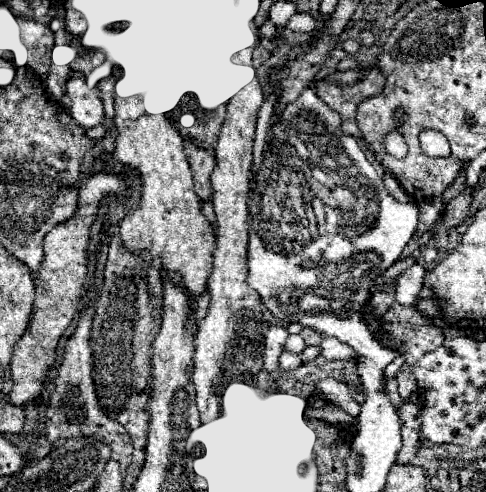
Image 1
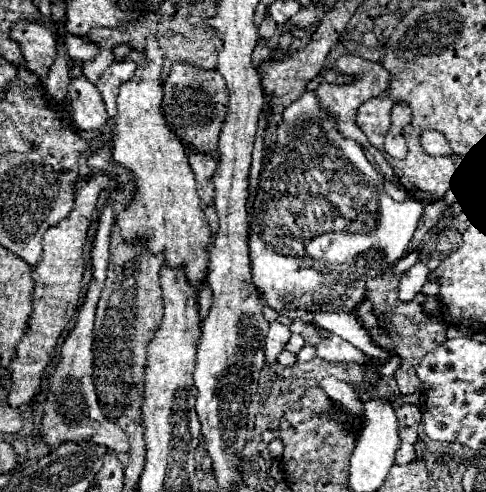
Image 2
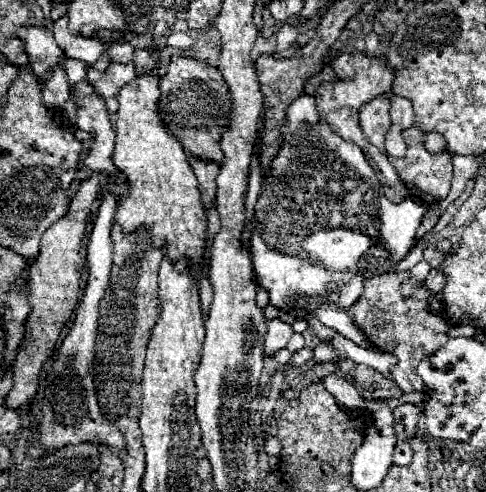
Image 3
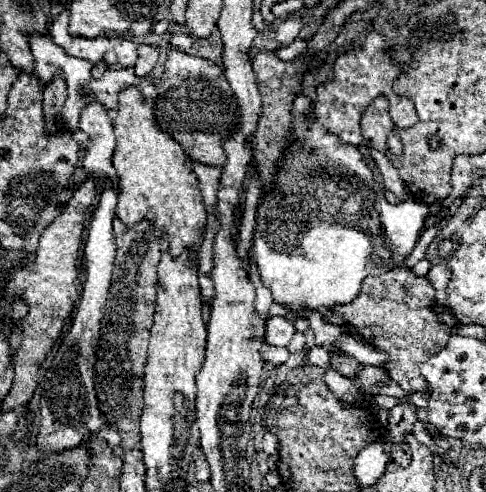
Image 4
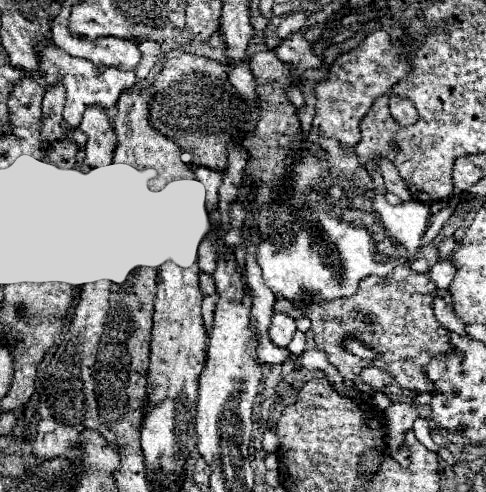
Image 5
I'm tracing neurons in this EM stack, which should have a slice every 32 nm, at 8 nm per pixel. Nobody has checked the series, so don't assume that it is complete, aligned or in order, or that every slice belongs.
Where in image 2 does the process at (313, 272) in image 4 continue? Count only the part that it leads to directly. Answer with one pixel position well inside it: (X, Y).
(314, 272)

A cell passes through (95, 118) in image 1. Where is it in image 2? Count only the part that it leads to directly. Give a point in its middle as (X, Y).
(89, 113)

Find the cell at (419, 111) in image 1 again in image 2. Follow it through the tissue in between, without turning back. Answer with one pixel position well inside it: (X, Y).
(448, 59)

